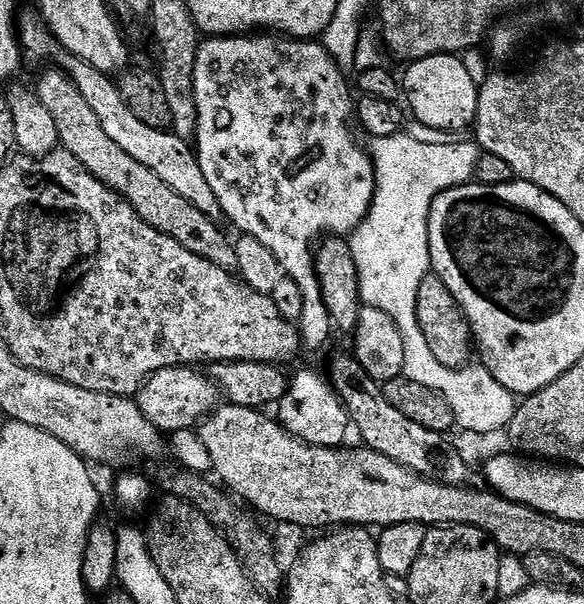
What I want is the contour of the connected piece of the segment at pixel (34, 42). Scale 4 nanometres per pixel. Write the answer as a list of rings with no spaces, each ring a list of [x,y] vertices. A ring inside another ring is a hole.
[[[42,17],[18,19],[19,46],[23,50],[23,57],[30,62],[47,62],[43,64],[54,64],[71,78],[71,82],[77,88],[79,97],[83,98],[93,108],[97,116],[97,121],[101,123],[101,128],[109,135],[109,140],[125,152],[125,156],[133,156],[137,164],[145,164],[153,176],[161,176],[164,184],[169,184],[177,196],[189,200],[193,208],[205,212],[205,216],[219,220],[223,218],[221,204],[217,204],[217,195],[214,194],[209,180],[205,180],[205,172],[201,172],[199,155],[192,148],[190,143],[172,133],[170,129],[151,128],[143,124],[134,116],[129,104],[121,96],[116,79],[110,74],[103,74],[99,70],[94,70],[87,62],[83,62],[77,56],[67,53],[59,41],[54,38],[44,24]]]

